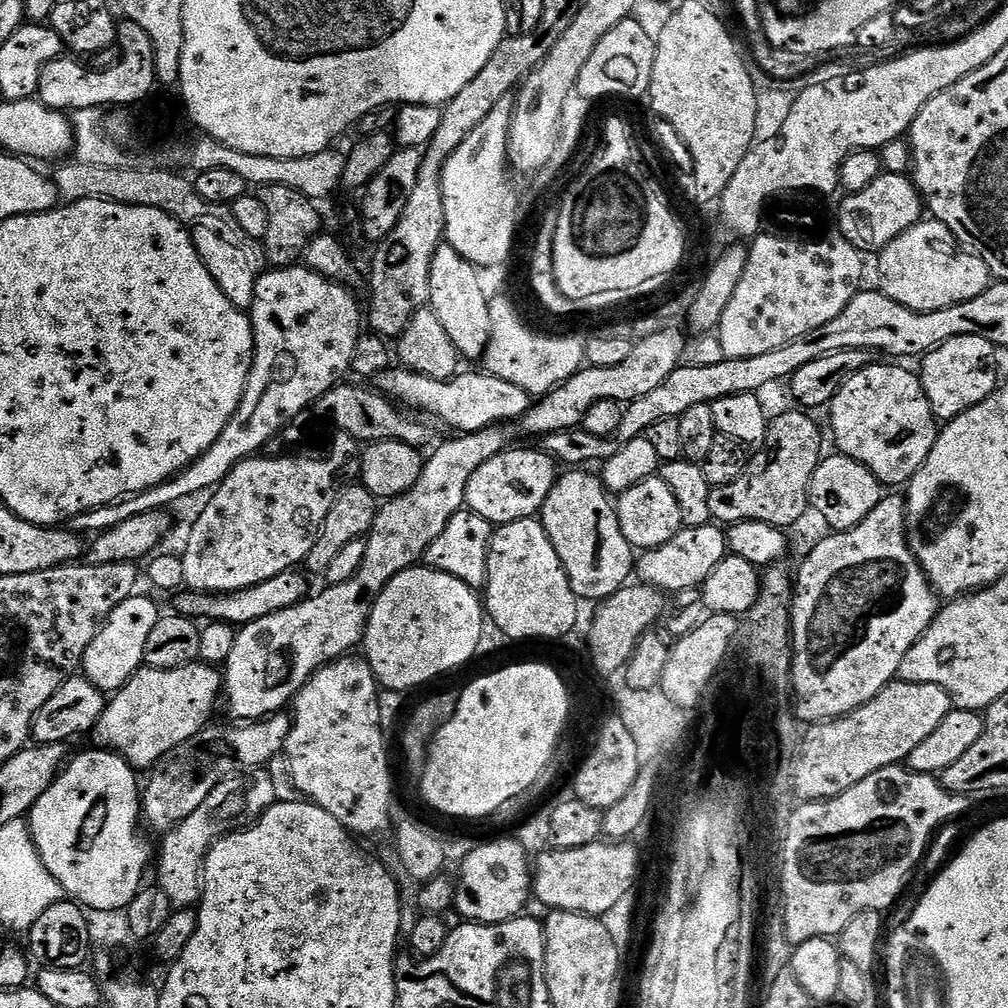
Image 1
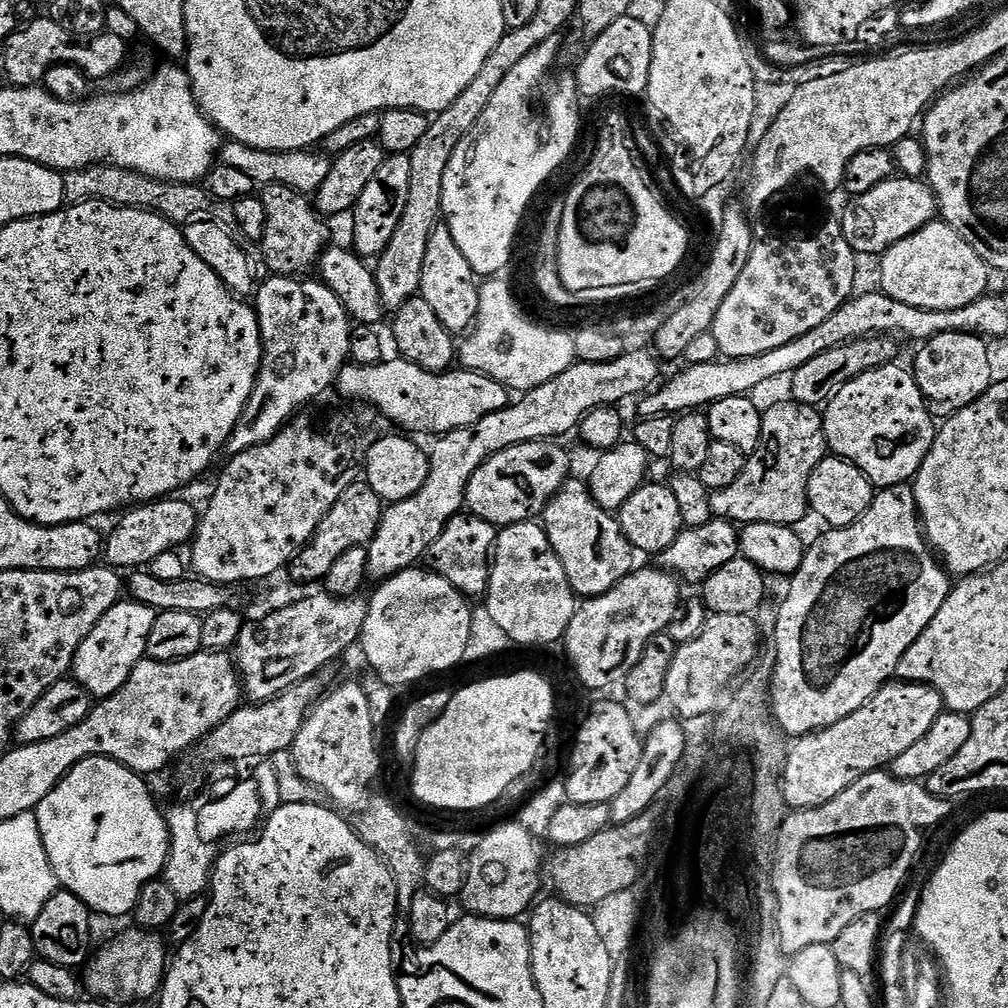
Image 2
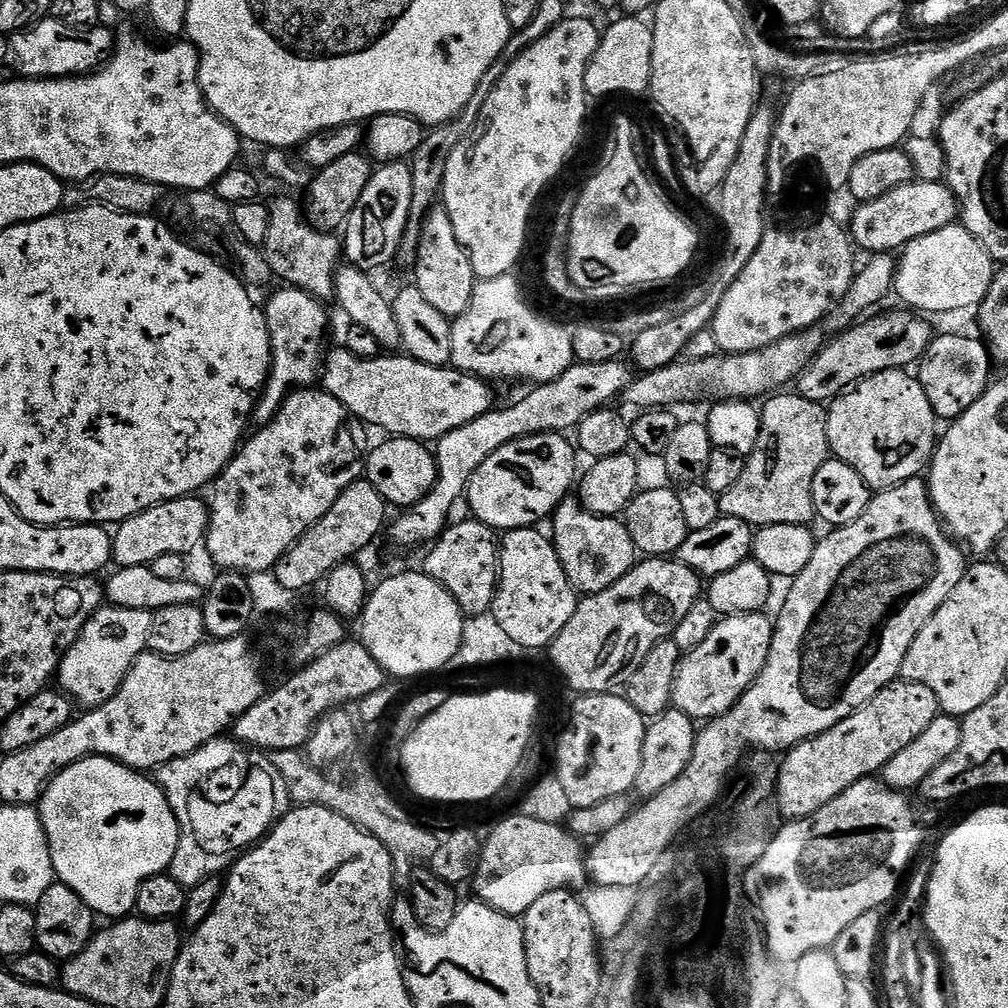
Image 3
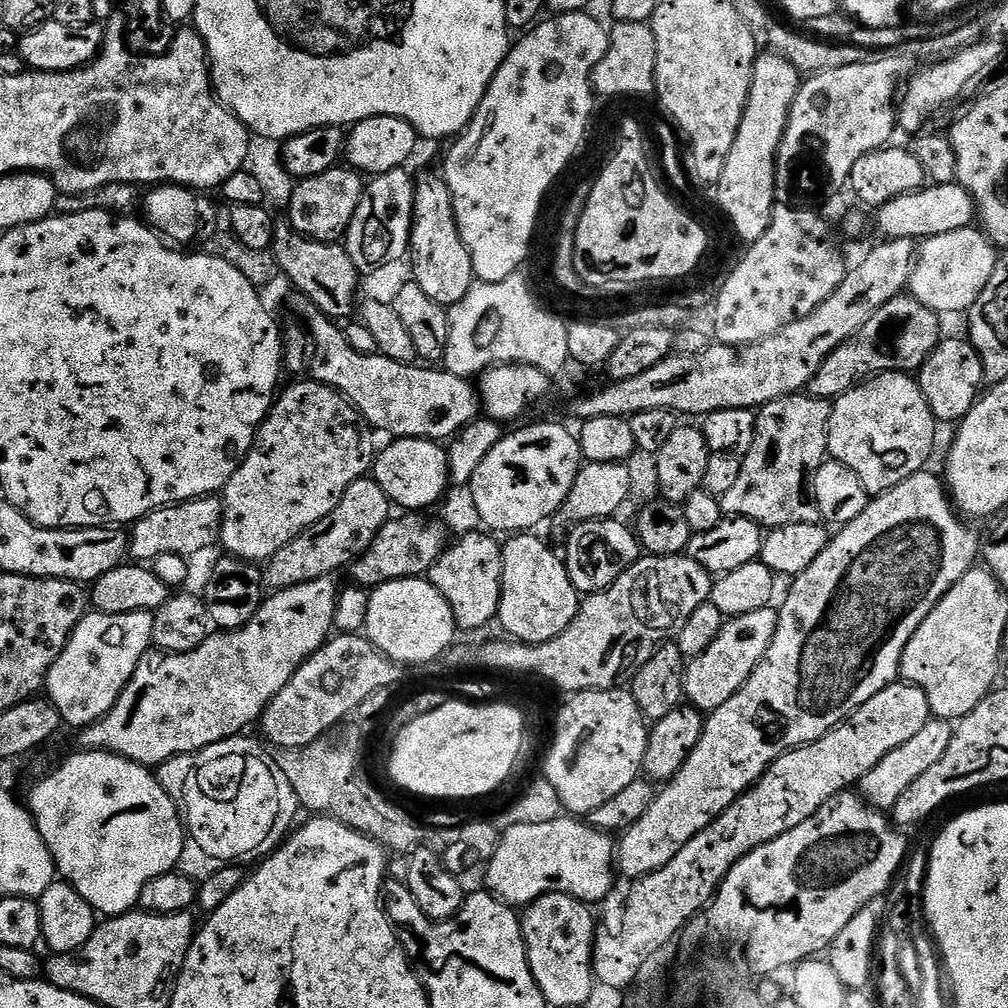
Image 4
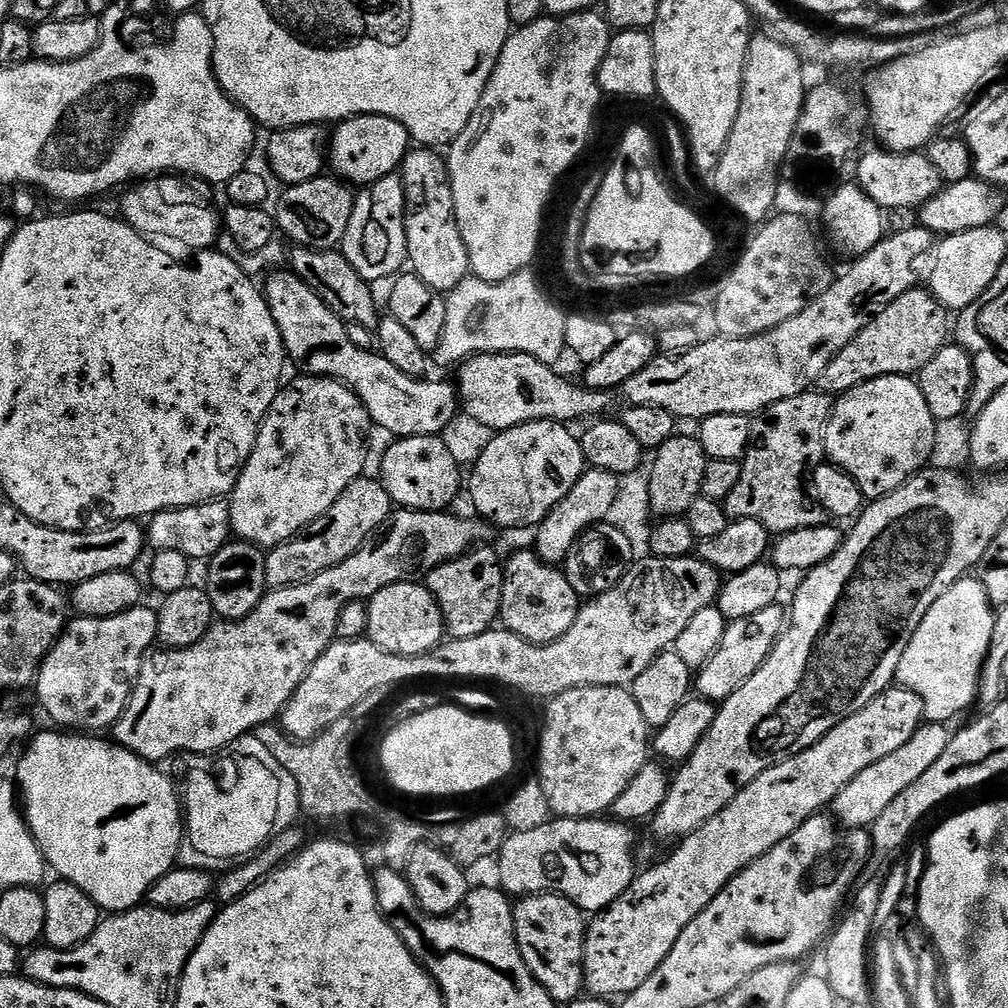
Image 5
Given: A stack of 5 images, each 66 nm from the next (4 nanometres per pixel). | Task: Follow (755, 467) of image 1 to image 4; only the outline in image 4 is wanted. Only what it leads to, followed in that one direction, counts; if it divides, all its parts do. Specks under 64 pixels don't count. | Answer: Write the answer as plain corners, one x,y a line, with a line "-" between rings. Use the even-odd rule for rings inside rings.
797,394
794,396
783,396
774,402
763,405
756,412
756,433
754,434
754,442
750,446
750,450
742,458
740,473
738,474
738,482
734,482
734,487
726,490
726,494
719,497
720,505
724,511
725,517
731,518
741,516
747,520
753,520
755,524
760,525
761,529
771,530
773,528
781,528
782,526
790,526
791,524
815,524
820,520
818,510
812,505
808,495
808,482
810,474
818,470
818,466
823,464
828,456
828,423
830,422
830,414
832,413
832,404
827,400
819,400
816,396
807,394

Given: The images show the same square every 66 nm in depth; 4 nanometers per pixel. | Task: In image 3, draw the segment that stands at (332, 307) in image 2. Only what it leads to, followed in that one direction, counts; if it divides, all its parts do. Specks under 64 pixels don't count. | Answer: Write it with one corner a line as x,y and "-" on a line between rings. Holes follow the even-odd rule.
284,286
281,289
281,292
269,298
268,304
263,305
264,317
270,330
272,365
266,386
256,402
256,409
252,411
252,420
260,426
274,419
292,392
300,388
311,388
321,379
326,359
324,339
328,336
328,312
324,308
327,307
301,288

